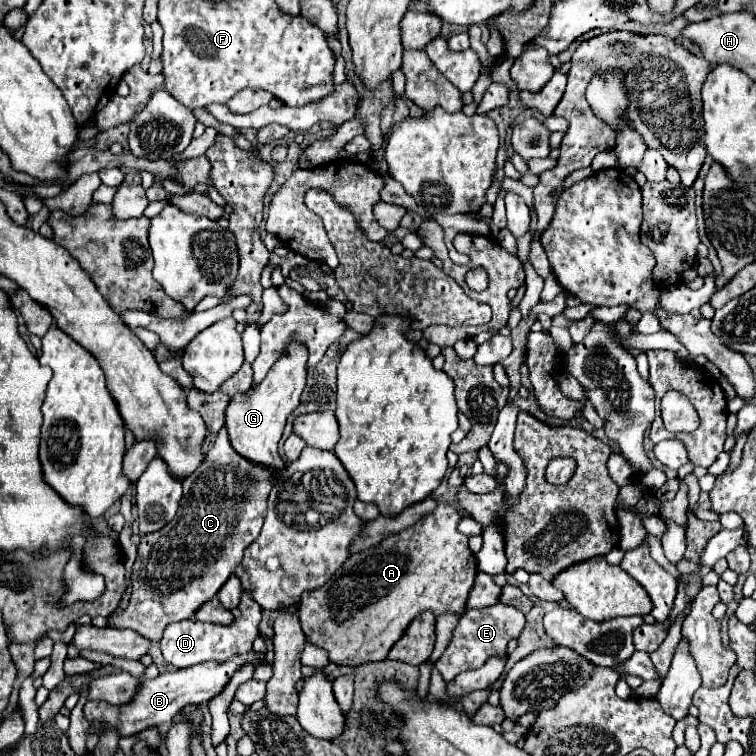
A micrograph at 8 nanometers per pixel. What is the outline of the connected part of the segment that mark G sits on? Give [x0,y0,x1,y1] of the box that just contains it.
[226,343,308,467]

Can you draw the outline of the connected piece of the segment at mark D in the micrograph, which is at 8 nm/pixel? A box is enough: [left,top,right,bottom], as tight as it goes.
[160,591,262,667]

